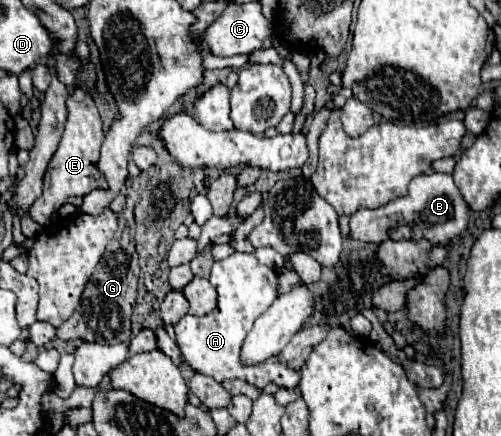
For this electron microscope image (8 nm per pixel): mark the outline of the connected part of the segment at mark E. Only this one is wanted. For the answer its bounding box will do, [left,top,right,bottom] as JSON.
[30,88,106,226]

